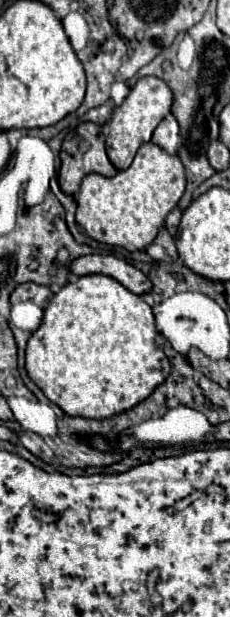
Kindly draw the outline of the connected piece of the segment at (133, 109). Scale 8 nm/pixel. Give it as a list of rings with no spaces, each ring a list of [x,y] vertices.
[[[158,77],[138,79],[138,83],[132,87],[132,91],[124,99],[124,103],[114,109],[110,121],[101,127],[105,136],[107,155],[116,169],[128,169],[130,167],[138,147],[142,143],[150,141],[152,131],[170,113],[170,107],[172,107],[172,91],[162,79],[158,79]]]

